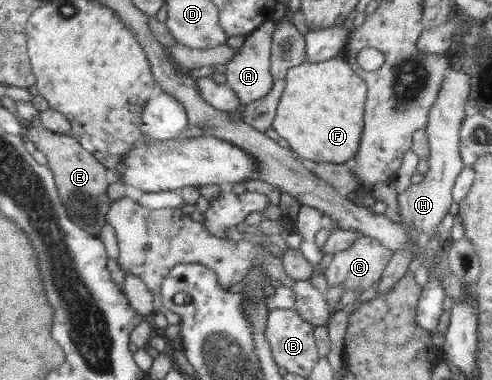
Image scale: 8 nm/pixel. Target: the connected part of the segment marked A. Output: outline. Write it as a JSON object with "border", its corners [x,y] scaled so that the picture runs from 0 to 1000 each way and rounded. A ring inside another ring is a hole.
{"border":[[[553,53],[539,55],[512,87],[500,92],[494,118],[459,168],[455,189],[461,208],[459,224],[482,250],[494,276],[543,253],[553,234],[555,208],[549,187],[549,142],[559,66],[561,61]]]}

